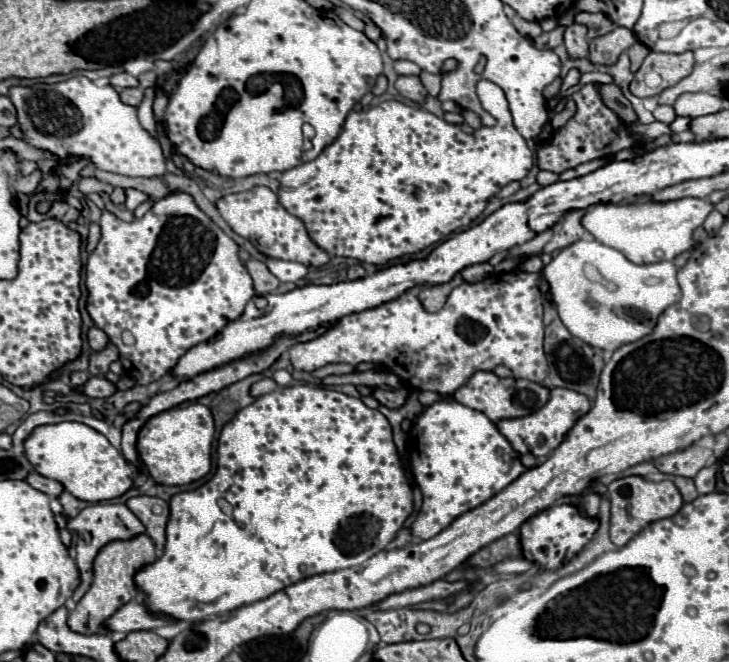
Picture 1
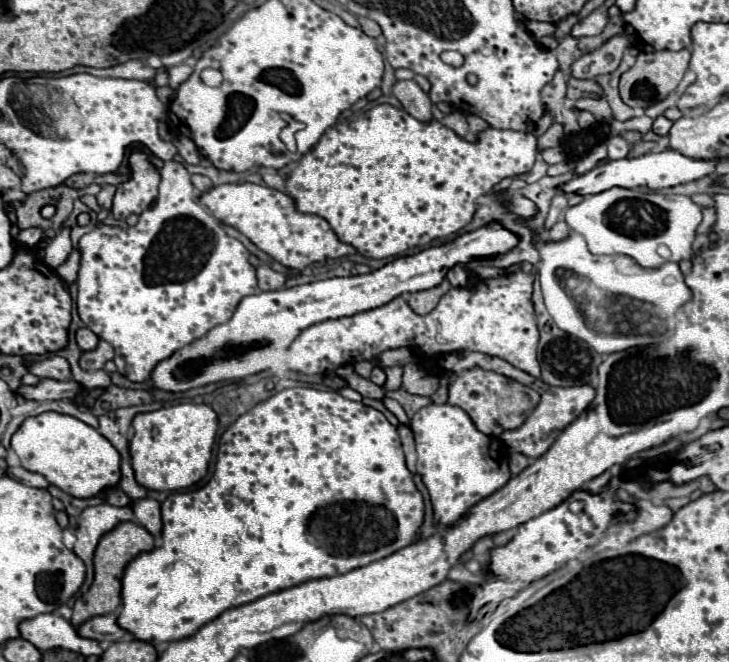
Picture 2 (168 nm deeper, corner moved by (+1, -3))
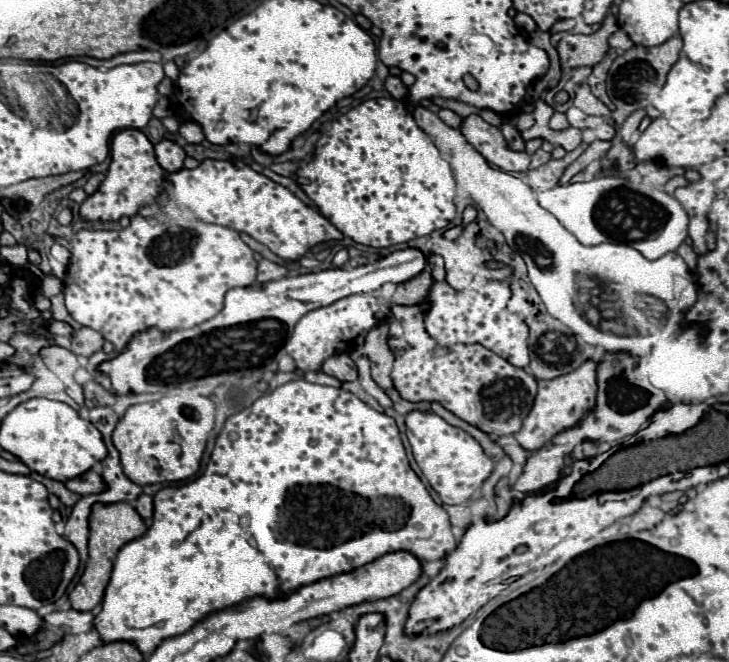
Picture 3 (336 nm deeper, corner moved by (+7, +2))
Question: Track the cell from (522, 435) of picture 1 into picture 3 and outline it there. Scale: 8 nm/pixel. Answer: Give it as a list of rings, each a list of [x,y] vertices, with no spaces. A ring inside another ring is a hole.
[[[591,359],[567,375],[561,375],[561,377],[555,377],[549,381],[539,381],[539,393],[535,397],[533,409],[529,411],[529,415],[527,415],[521,431],[515,435],[515,439],[527,451],[541,449],[561,431],[567,431],[567,429],[579,425],[579,421],[595,407],[595,395],[597,395],[597,363]]]

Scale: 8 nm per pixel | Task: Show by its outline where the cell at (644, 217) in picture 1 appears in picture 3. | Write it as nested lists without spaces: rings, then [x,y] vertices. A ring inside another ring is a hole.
[[[607,175],[593,181],[557,185],[541,191],[537,201],[583,245],[623,243],[635,247],[647,259],[659,259],[669,251],[677,251],[677,247],[687,239],[689,217],[673,195],[643,183],[631,183],[623,177]]]

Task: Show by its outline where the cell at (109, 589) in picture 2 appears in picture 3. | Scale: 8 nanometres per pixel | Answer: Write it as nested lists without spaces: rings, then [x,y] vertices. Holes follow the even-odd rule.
[[[123,501],[121,503],[95,503],[91,507],[91,515],[89,515],[89,531],[91,531],[89,533],[89,561],[85,565],[85,571],[83,571],[79,583],[69,593],[71,607],[77,611],[93,611],[101,603],[103,591],[111,577],[111,569],[113,569],[117,551],[125,543],[141,537],[147,531],[147,523],[129,503],[123,503]]]

